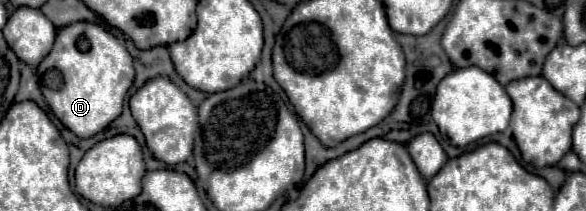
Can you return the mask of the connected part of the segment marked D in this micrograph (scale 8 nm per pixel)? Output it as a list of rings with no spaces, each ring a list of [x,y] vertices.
[[[75,22],[57,32],[55,46],[49,52],[49,56],[37,66],[37,72],[39,72],[39,76],[43,76],[51,68],[61,72],[61,76],[63,76],[61,86],[59,86],[59,82],[57,82],[57,86],[41,86],[41,92],[51,108],[51,112],[63,122],[63,126],[67,126],[79,138],[95,136],[97,132],[105,130],[121,114],[125,94],[131,88],[133,78],[135,78],[133,58],[127,52],[127,48],[111,32],[107,32],[103,26],[93,24],[93,22]]]

